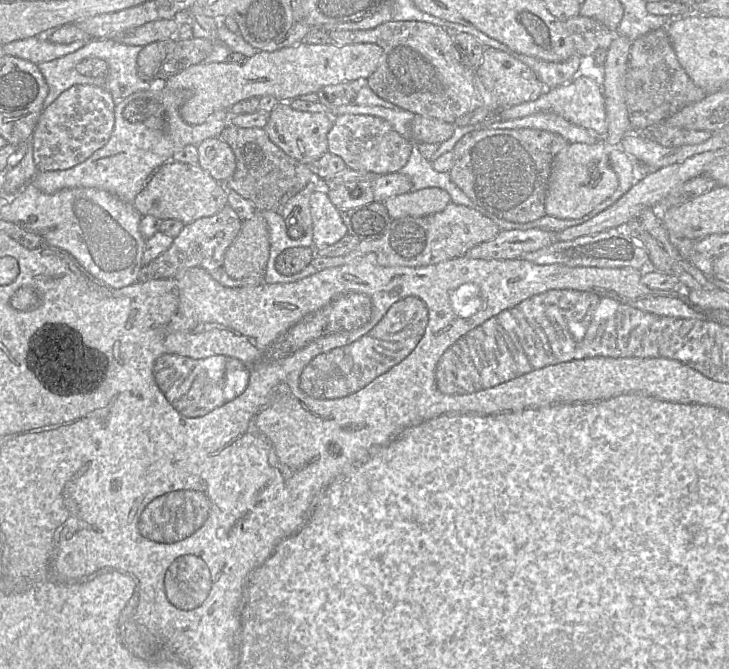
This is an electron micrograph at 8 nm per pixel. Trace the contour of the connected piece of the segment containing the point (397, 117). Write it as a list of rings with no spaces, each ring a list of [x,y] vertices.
[[[355,103],[339,106],[330,110],[333,112],[333,117],[342,114],[372,115],[380,117],[388,121],[400,135],[408,139],[411,139],[410,123],[416,115],[406,110],[396,111],[381,106],[358,105]]]

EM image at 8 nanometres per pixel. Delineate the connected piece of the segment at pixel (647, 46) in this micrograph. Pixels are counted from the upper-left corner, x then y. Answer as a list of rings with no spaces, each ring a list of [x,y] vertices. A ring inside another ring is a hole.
[[[666,27],[652,30],[632,41],[629,68],[633,80],[641,81],[641,86],[645,90],[661,94],[667,102],[675,106],[675,112],[703,100],[707,95],[702,88],[693,83],[681,66]]]

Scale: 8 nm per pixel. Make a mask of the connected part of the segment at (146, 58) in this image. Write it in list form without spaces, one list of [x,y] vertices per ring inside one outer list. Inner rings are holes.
[[[174,39],[160,40],[141,48],[136,58],[136,72],[143,81],[153,81],[166,55],[175,46]]]

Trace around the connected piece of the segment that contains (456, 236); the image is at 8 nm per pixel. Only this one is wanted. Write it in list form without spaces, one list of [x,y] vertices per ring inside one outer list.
[[[451,202],[441,212],[422,217],[406,216],[394,219],[381,238],[375,240],[362,240],[354,250],[344,256],[315,256],[311,263],[318,271],[321,271],[327,268],[349,264],[356,259],[360,259],[367,254],[373,253],[376,255],[378,263],[382,266],[423,267],[464,256],[475,246],[494,239],[500,231],[498,225],[489,217],[483,215],[479,210]]]

